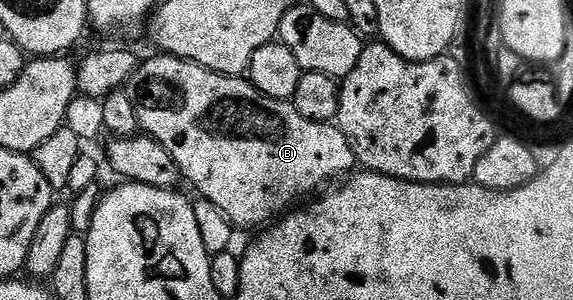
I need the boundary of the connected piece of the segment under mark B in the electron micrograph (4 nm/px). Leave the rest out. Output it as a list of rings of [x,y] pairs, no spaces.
[[[155,56],[159,57],[151,57],[148,61],[146,58],[139,64],[137,71],[127,80],[125,86],[125,92],[133,99],[133,107],[137,107],[140,130],[146,136],[152,137],[157,143],[161,143],[161,147],[165,147],[165,151],[169,151],[169,155],[173,155],[173,163],[177,163],[182,180],[184,182],[188,181],[199,192],[198,196],[202,200],[213,203],[213,207],[221,210],[236,230],[255,228],[255,230],[258,230],[260,227],[274,222],[276,218],[286,214],[296,204],[294,201],[298,197],[303,197],[306,193],[313,192],[314,189],[320,188],[319,190],[322,190],[324,188],[322,185],[326,181],[331,181],[334,177],[339,176],[339,178],[342,178],[356,168],[357,162],[353,151],[349,147],[349,139],[345,139],[345,135],[341,135],[338,124],[317,123],[313,119],[305,119],[305,115],[297,112],[291,101],[278,101],[272,97],[266,97],[264,93],[255,89],[250,80],[244,79],[242,76],[226,77],[223,73],[214,73],[212,69],[206,69],[192,61],[186,61],[183,57]]]

